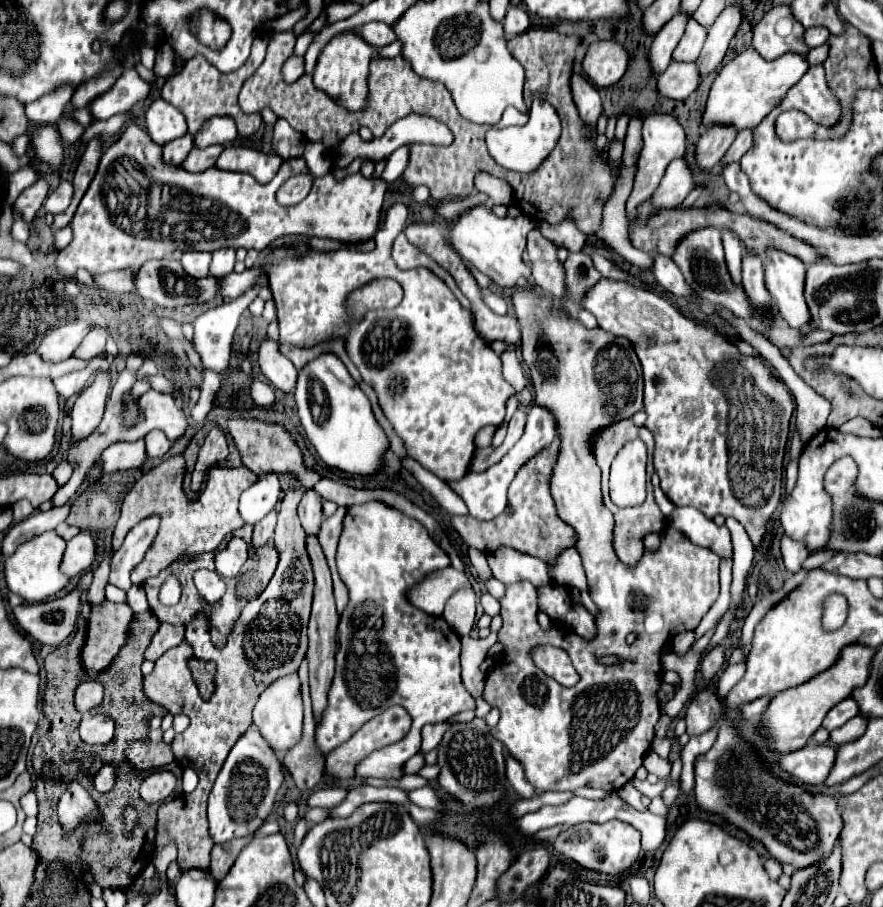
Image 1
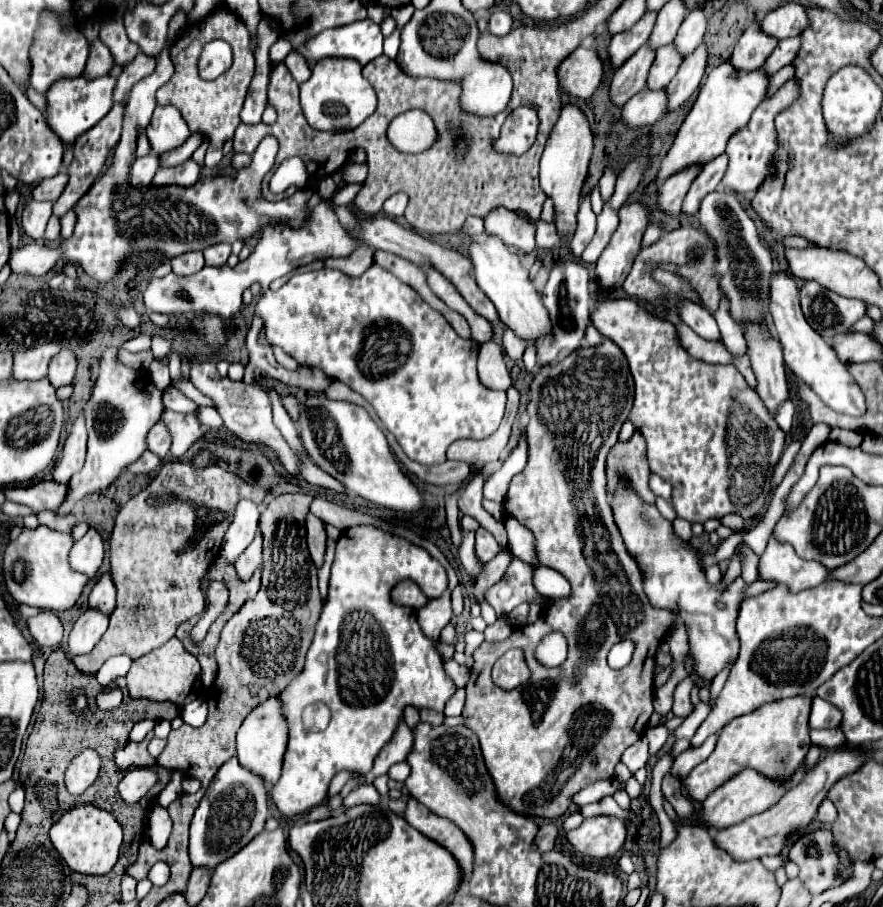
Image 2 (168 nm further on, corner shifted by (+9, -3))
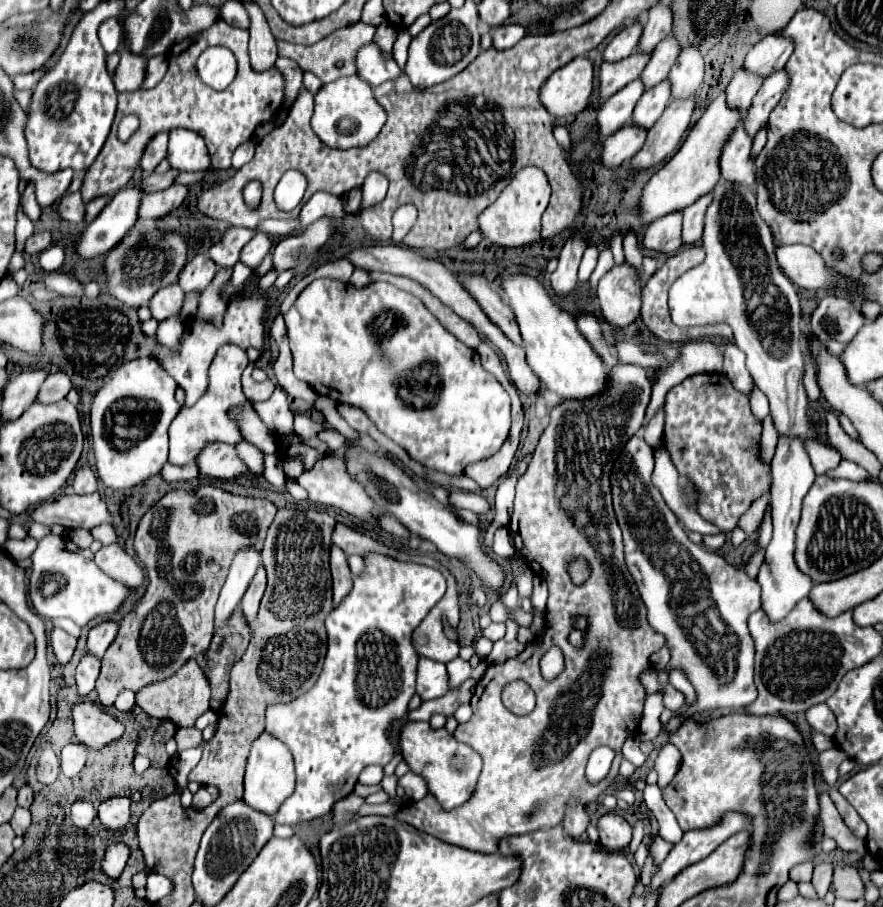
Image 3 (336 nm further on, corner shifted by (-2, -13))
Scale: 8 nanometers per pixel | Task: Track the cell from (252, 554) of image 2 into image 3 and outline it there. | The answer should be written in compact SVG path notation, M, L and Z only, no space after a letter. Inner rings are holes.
M260 568L252 580L252 584L248 586L242 602L240 602L240 608L242 608L242 614L246 618L246 624L252 626L254 618L256 618L256 612L258 612L258 606L260 606L260 600L262 600L262 594L264 594L264 588L266 588L266 570Z

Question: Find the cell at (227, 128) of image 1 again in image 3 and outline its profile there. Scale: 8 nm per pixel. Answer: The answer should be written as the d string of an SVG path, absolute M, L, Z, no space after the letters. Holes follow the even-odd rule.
M172 168L170 172L166 172L166 174L158 174L158 172L154 172L154 174L144 176L144 178L140 180L138 186L144 186L144 194L156 192L156 190L164 190L164 188L172 186L176 174L178 174L178 170L174 170L174 168Z

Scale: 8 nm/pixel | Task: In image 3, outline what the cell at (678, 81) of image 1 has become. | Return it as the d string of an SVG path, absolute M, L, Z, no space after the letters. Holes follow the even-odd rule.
M624 126L616 134L604 140L604 148L600 152L600 164L604 168L616 168L624 160L632 158L644 144L646 130L636 126Z

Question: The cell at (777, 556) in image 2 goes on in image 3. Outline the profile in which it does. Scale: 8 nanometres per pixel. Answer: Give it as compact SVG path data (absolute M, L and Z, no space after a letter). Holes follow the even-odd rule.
M780 438L774 460L772 460L772 486L770 486L774 534L770 544L766 546L764 562L756 578L758 584L762 584L762 610L770 622L782 620L796 606L798 600L808 596L810 588L814 586L812 580L806 574L802 574L794 562L794 530L800 520L802 500L808 494L814 478L816 474L802 442L792 438Z

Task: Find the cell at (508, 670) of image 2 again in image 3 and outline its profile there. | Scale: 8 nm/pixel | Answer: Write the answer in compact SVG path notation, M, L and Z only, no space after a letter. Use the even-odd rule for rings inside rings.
M516 680L504 688L502 702L510 712L524 716L534 710L534 692L530 690L528 684L524 684L522 680Z

